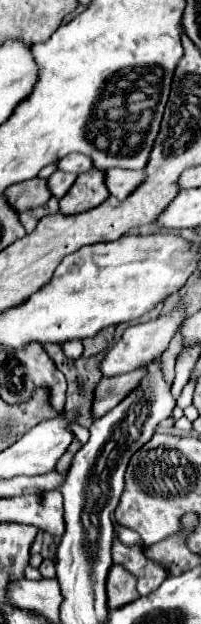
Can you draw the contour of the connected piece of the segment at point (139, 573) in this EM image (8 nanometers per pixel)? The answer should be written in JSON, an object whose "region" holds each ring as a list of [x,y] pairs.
{"region":[[[115,538],[113,554],[115,554],[115,558],[113,558],[115,564],[121,564],[133,576],[137,576],[137,590],[141,596],[147,596],[153,590],[157,590],[159,584],[167,578],[165,570],[161,570],[161,566],[157,566],[157,562],[145,558],[141,548],[129,548]]]}

